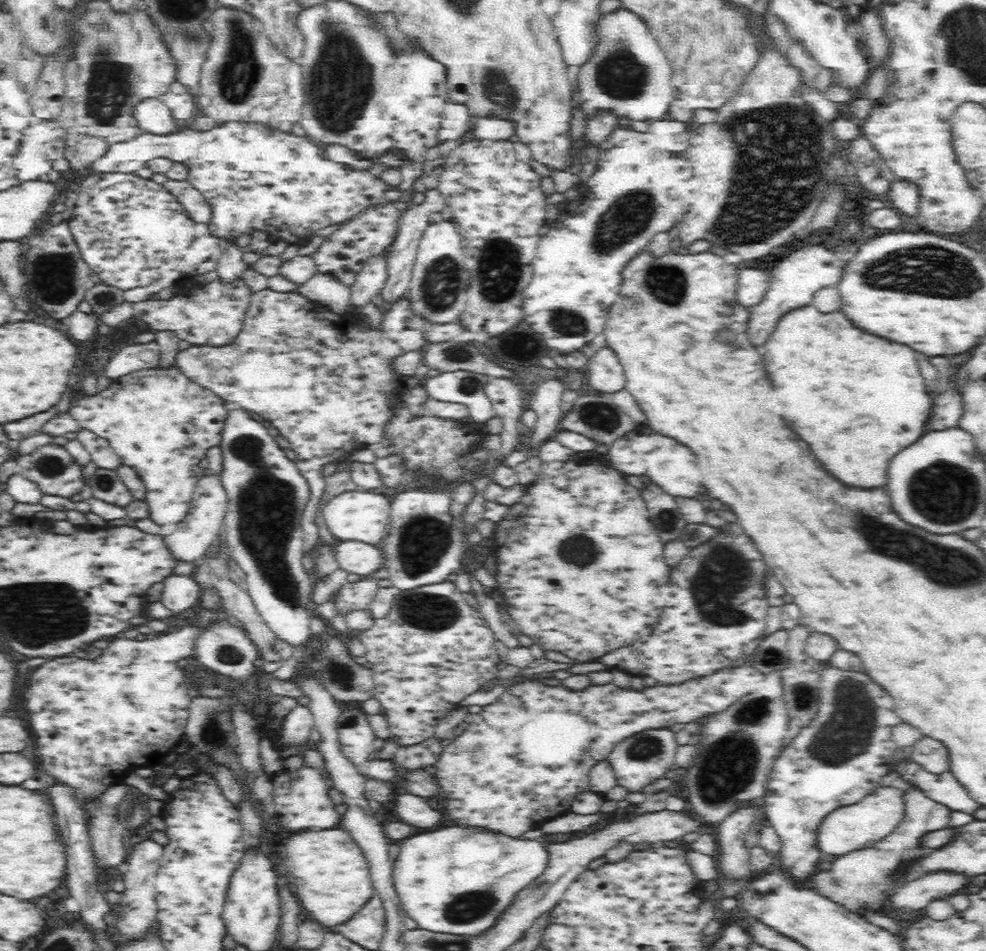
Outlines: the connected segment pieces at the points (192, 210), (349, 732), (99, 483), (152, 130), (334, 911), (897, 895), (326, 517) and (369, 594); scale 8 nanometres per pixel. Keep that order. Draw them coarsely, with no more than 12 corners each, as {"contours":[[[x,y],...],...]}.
{"contours":[[[187,179],[164,183],[178,197],[190,218],[210,225],[212,207]],[[368,714],[337,732],[340,751],[363,766],[378,748]],[[114,470],[89,478],[98,500],[126,508],[134,498]],[[159,97],[140,99],[131,116],[148,134],[172,134],[179,122]],[[344,829],[292,834],[276,862],[322,926],[373,892]],[[930,870],[893,894],[893,906],[922,908],[962,890],[964,872]],[[352,490],[320,505],[340,540],[374,545],[387,534],[390,498]],[[372,578],[346,583],[337,596],[342,613],[364,610],[378,590]]]}

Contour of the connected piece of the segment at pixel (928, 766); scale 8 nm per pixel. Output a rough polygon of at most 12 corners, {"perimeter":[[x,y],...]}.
{"perimeter":[[926,736],[914,744],[910,762],[938,774],[949,769],[942,742]]}

